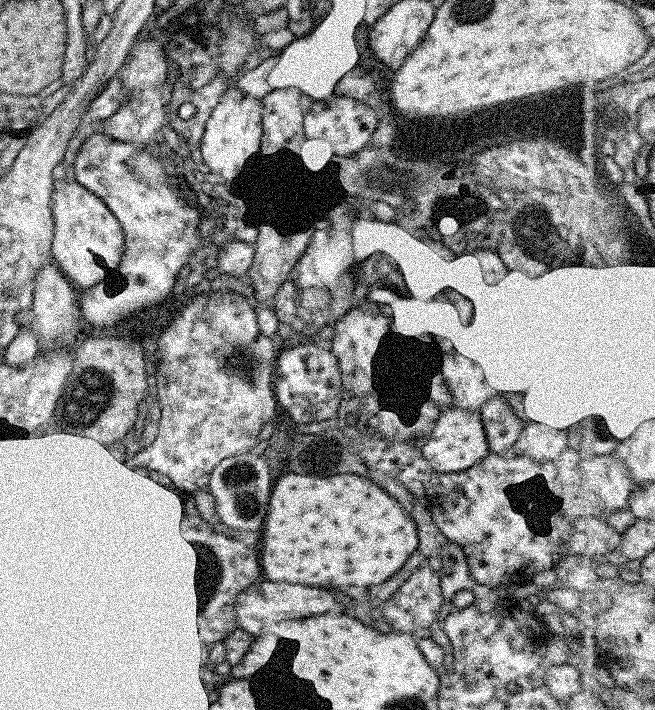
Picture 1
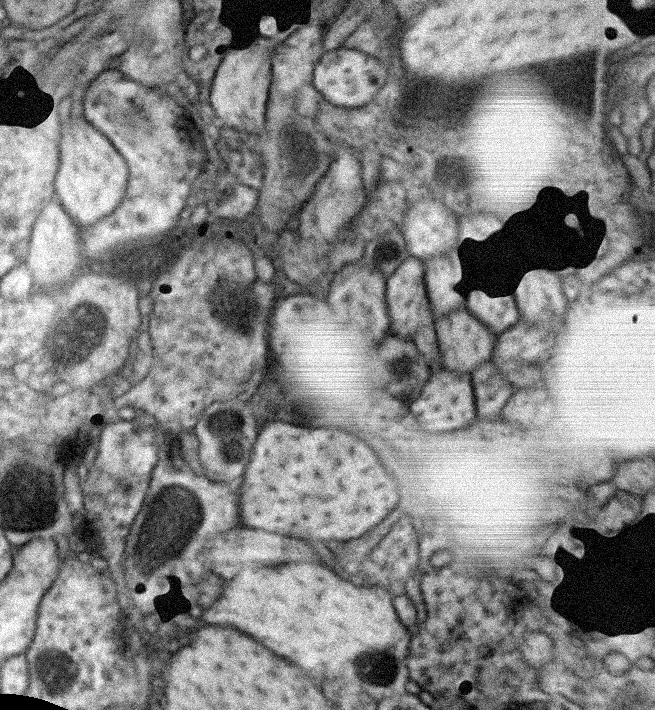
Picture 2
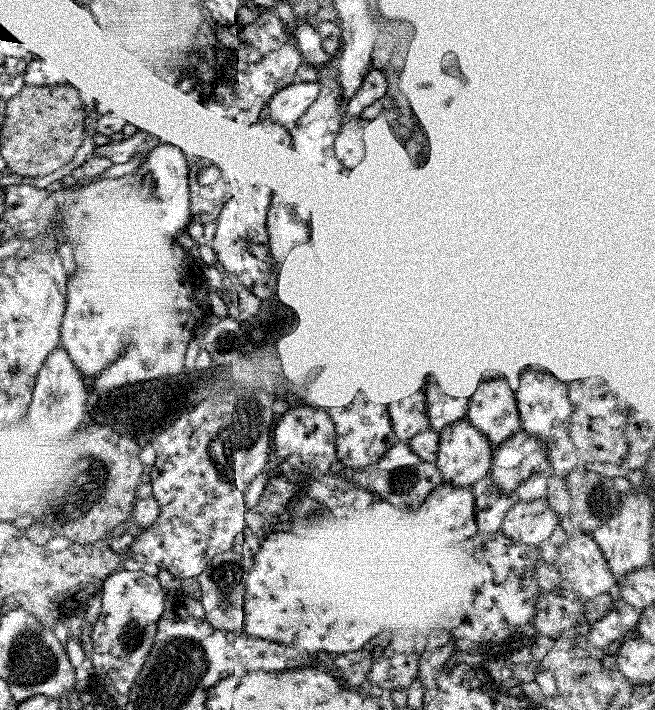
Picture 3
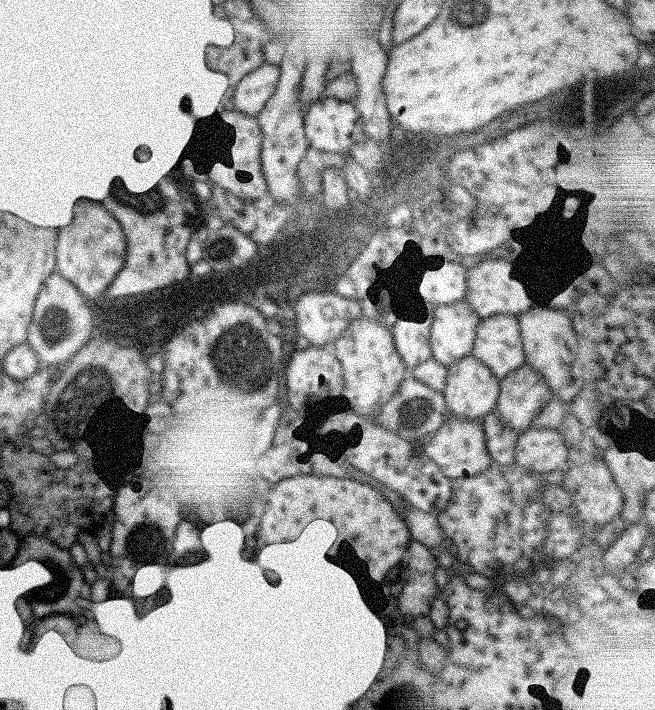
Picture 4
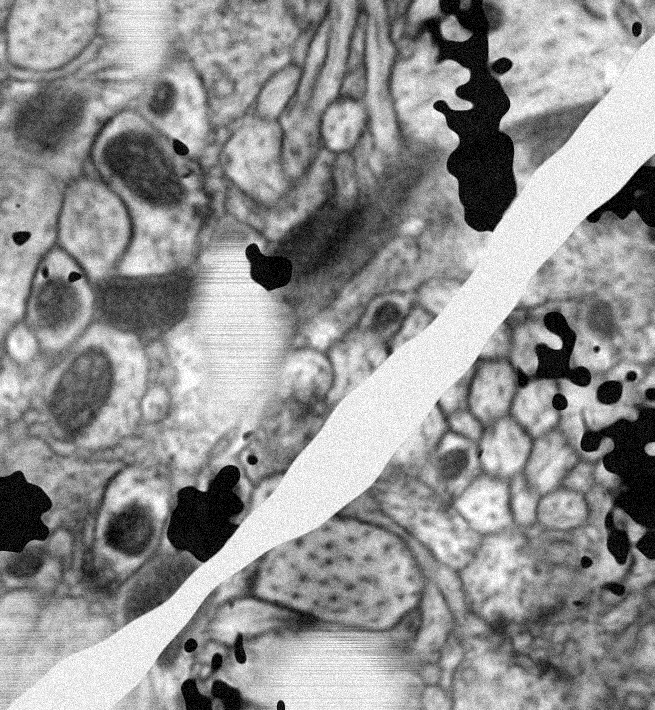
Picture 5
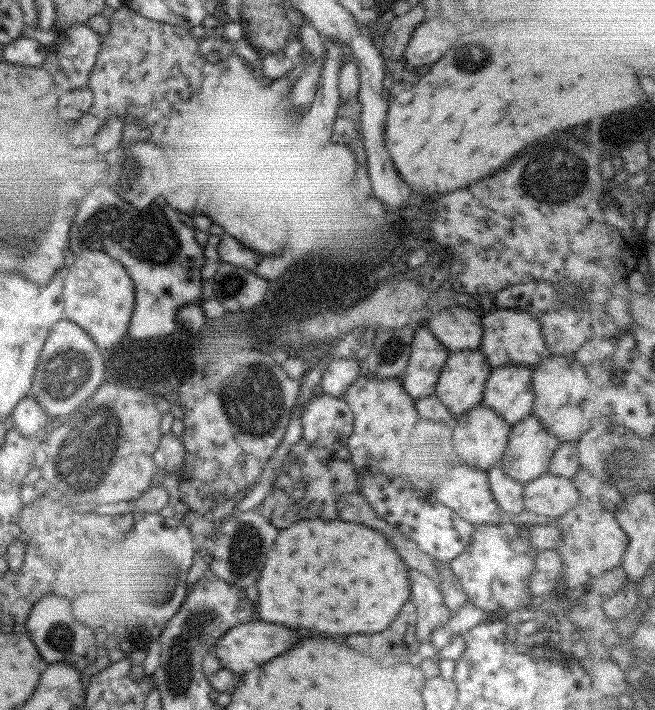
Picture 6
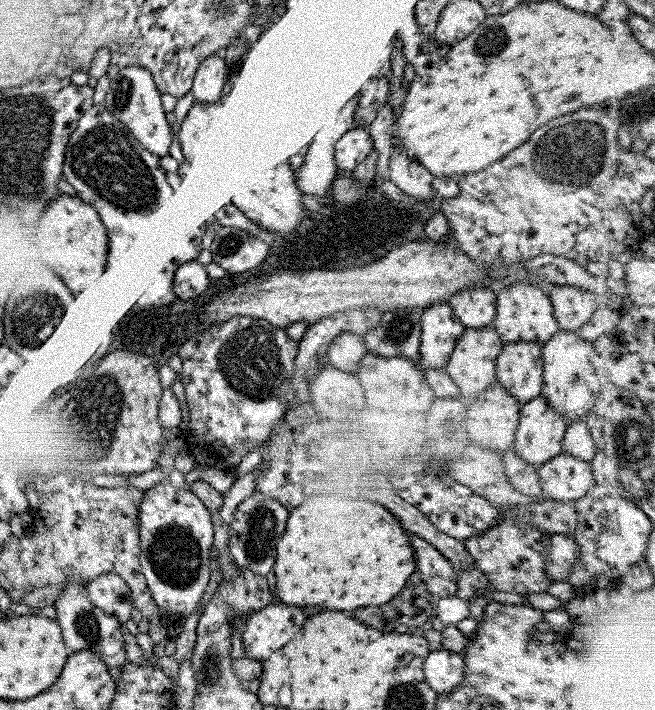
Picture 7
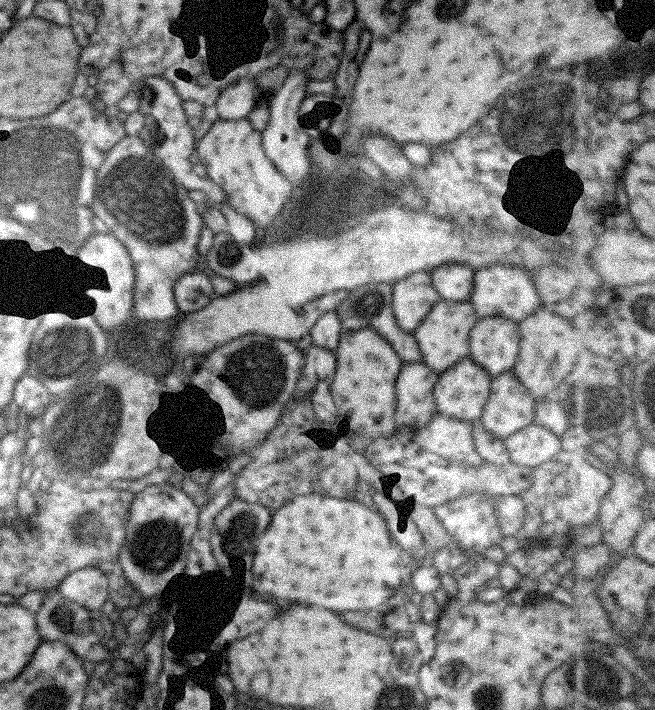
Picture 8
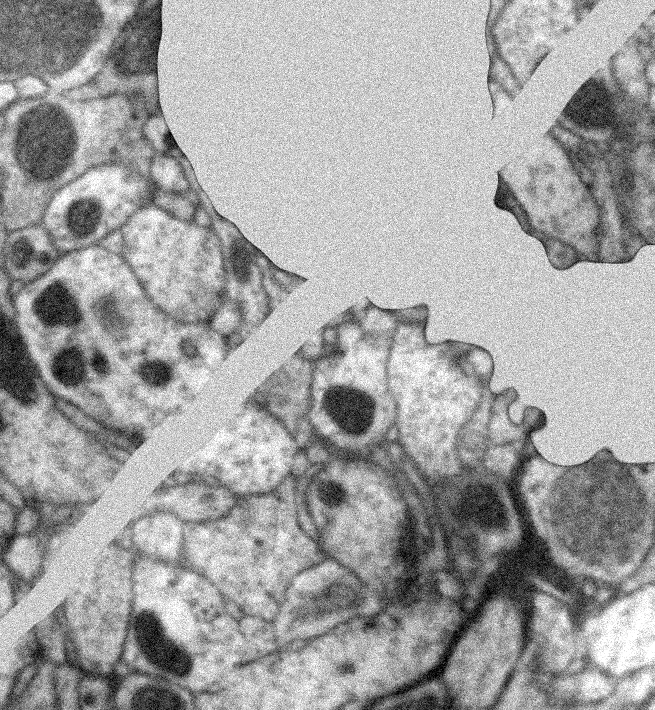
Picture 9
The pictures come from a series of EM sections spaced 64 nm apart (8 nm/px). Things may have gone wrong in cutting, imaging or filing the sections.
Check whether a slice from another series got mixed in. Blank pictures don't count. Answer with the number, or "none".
9

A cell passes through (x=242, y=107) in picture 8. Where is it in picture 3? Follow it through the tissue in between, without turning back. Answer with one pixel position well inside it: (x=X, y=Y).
(x=287, y=105)

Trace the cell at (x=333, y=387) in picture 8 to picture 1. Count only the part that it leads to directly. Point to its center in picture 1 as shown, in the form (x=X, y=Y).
(x=360, y=343)

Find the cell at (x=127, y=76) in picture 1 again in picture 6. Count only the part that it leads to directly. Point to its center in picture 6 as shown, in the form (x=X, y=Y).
(x=143, y=176)

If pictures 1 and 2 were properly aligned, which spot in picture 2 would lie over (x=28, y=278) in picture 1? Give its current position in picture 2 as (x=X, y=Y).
(x=28, y=209)

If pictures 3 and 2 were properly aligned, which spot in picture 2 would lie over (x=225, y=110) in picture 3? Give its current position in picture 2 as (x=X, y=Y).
(x=203, y=1)

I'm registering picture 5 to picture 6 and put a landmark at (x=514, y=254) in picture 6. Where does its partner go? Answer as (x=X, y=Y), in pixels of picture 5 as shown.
(x=555, y=272)

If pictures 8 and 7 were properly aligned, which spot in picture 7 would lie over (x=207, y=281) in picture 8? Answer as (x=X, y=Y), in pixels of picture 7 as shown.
(x=203, y=270)

